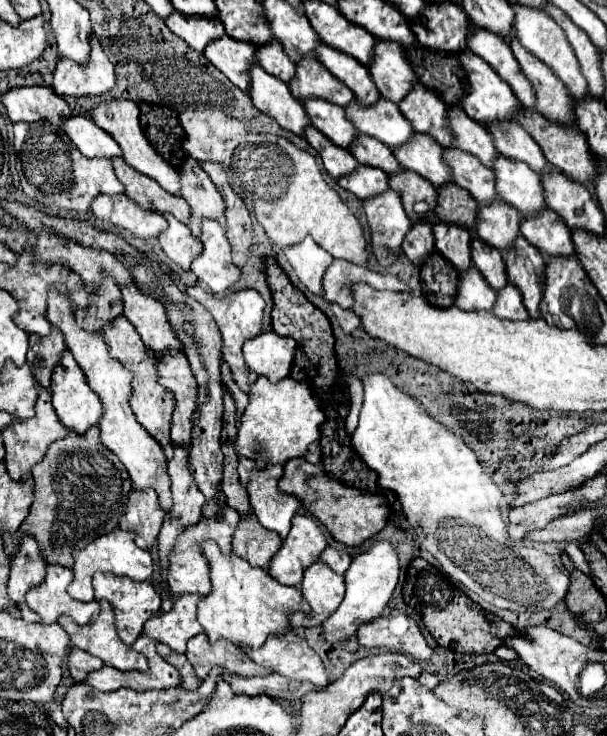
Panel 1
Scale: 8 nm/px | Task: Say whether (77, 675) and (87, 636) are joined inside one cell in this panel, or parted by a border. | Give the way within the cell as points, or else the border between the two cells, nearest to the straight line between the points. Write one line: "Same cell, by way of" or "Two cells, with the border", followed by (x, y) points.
Two cells, with the border (71, 646), (79, 647), (80, 649), (82, 649), (82, 651), (87, 651), (88, 653), (91, 653), (93, 656), (99, 657), (105, 664)

